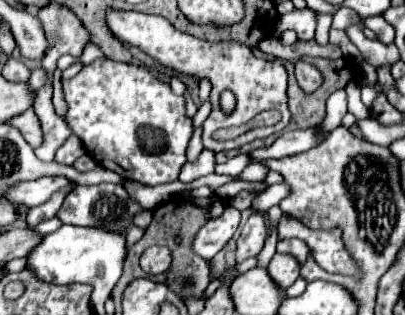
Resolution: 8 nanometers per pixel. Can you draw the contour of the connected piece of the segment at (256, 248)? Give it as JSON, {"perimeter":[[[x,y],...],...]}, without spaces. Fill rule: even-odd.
{"perimeter":[[[252,214],[238,238],[238,252],[236,262],[244,262],[250,256],[256,256],[264,248],[266,228],[262,228],[262,216]]]}

